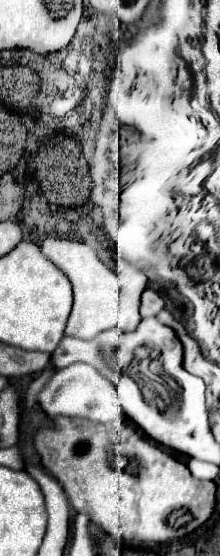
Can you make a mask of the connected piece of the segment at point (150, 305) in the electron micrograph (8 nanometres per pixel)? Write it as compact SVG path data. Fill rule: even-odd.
M146 289L142 293L142 315L156 315L164 307L164 297L156 289Z

